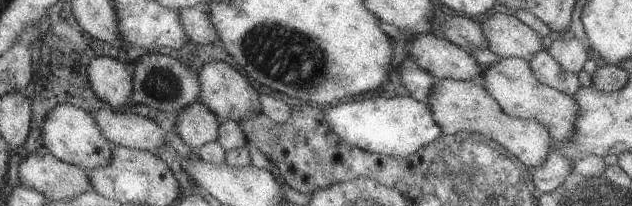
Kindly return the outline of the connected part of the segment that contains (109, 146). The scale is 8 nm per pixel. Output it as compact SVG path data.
M59 104L47 114L42 125L43 145L57 159L78 165L86 172L105 167L114 160L115 143L109 141L99 129L92 113L74 105Z

